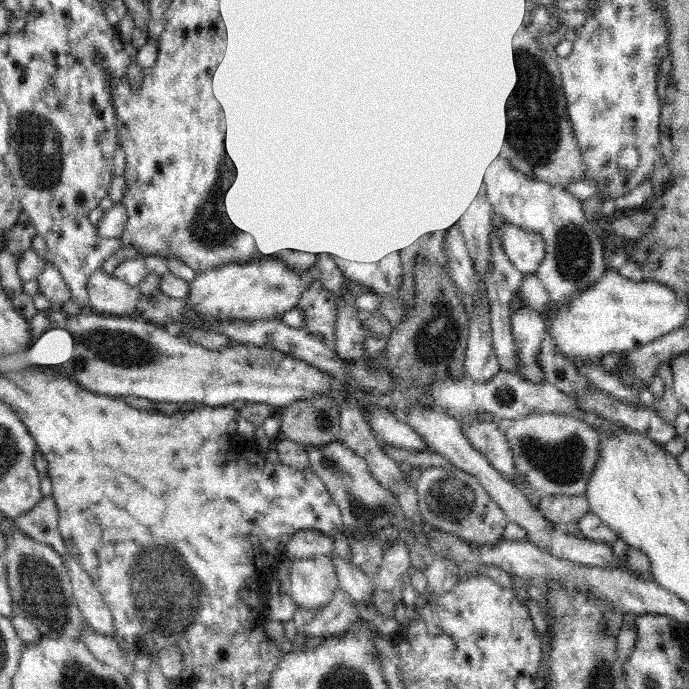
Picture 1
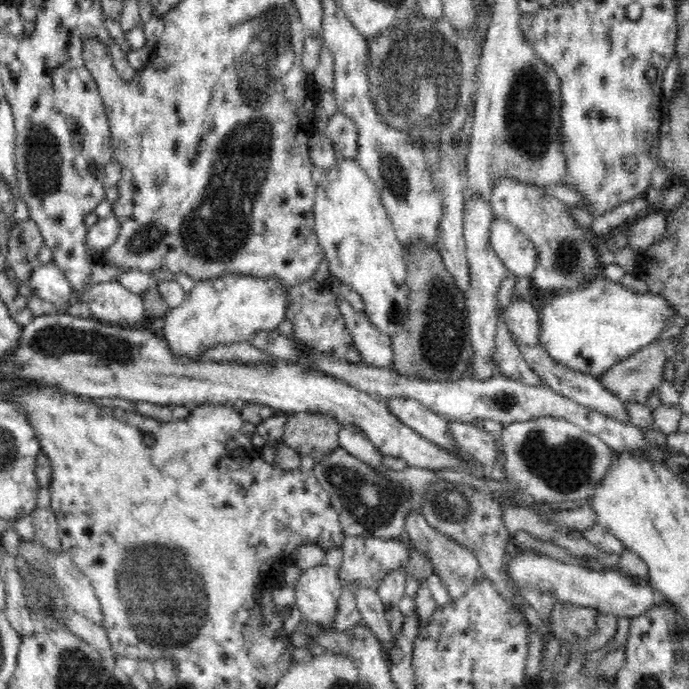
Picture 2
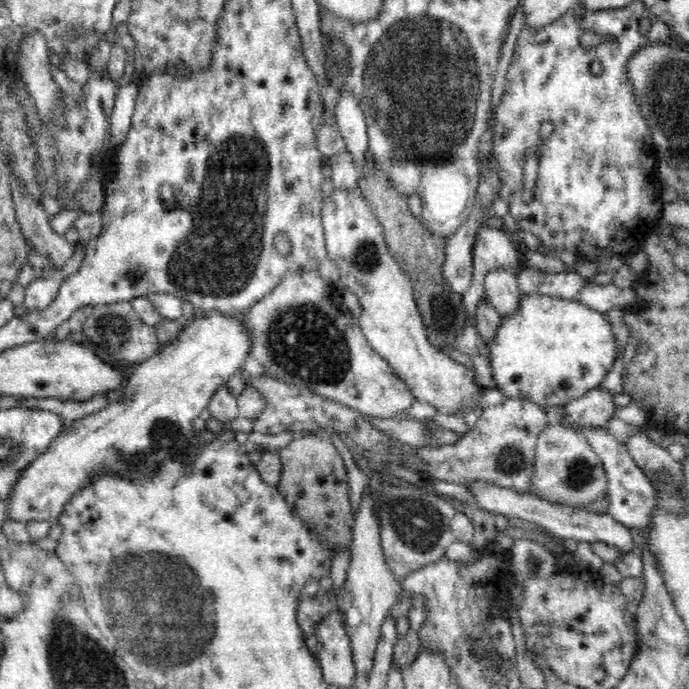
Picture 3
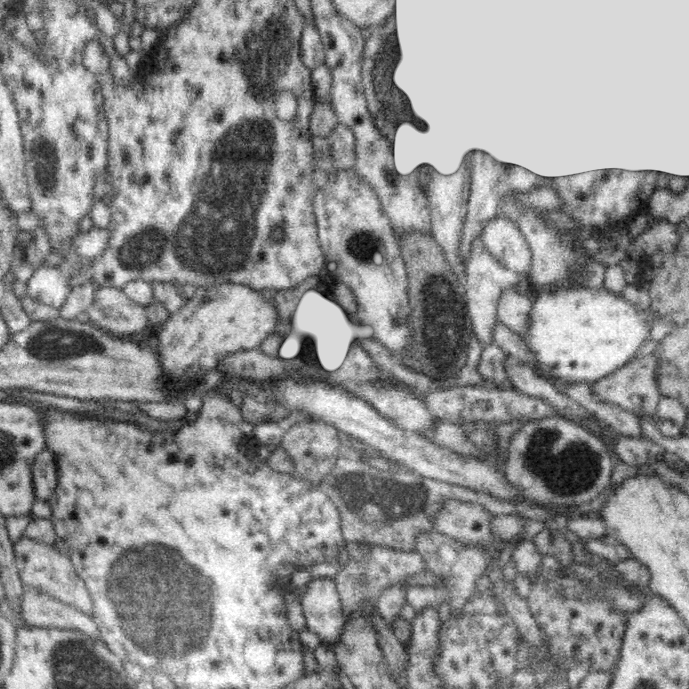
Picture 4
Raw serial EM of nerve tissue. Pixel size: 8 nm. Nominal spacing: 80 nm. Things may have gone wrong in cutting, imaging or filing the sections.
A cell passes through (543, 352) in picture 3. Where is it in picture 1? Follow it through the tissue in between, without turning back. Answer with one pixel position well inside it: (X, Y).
(617, 315)

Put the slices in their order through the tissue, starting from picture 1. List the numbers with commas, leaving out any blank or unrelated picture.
1, 2, 4, 3

